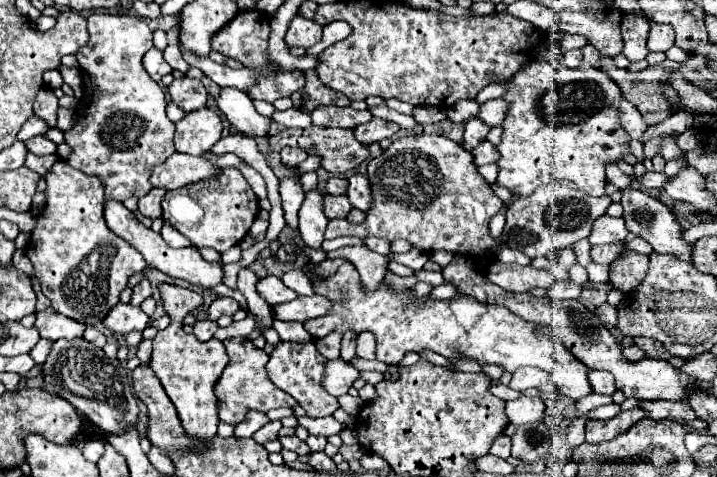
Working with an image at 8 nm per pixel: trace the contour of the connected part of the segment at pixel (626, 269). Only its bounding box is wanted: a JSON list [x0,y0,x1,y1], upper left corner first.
[609,250,649,294]

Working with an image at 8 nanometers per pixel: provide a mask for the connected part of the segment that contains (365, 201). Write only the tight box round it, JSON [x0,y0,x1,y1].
[347,174,371,210]

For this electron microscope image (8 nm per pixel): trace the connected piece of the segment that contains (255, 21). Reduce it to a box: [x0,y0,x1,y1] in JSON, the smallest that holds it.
[211,10,269,68]

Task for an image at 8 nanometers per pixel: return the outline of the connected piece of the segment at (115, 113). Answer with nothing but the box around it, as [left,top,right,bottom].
[65,14,175,202]

